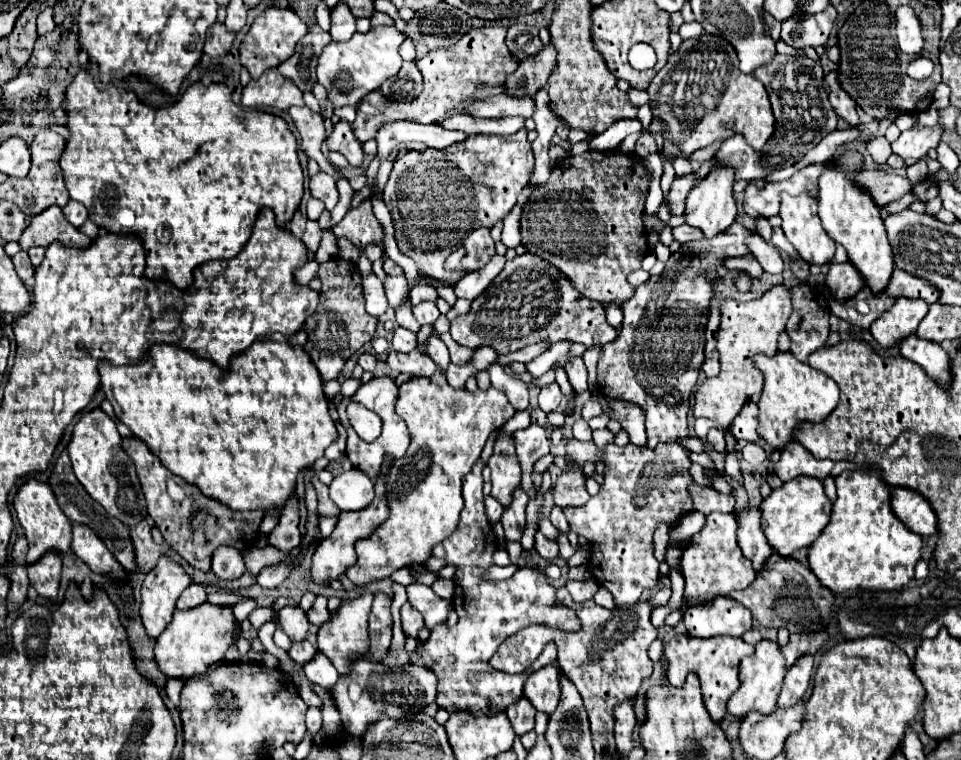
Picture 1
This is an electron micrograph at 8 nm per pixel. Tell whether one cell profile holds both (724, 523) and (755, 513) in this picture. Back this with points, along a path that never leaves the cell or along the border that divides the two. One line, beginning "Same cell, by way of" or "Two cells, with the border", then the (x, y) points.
Two cells, with the border (732, 512), (735, 520), (737, 520), (737, 542), (745, 558), (750, 560), (754, 571), (756, 571)

